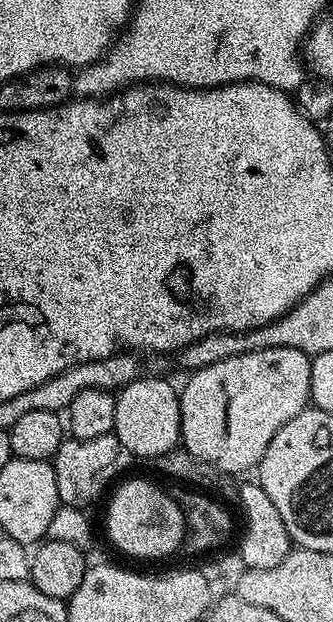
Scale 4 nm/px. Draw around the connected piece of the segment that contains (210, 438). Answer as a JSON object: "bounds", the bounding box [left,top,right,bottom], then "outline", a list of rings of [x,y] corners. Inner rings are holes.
{"bounds":[180,347,311,473],"outline":[[[265,347],[193,372],[191,379],[180,387],[180,439],[186,450],[218,471],[235,473],[257,468],[272,437],[311,402],[311,362],[311,356],[300,349]]]}

